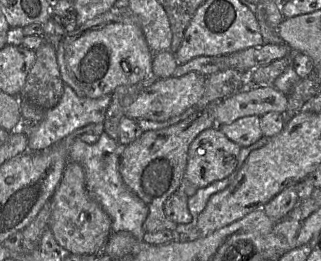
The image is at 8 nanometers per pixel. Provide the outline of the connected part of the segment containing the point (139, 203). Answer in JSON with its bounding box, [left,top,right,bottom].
[69,132,148,242]

